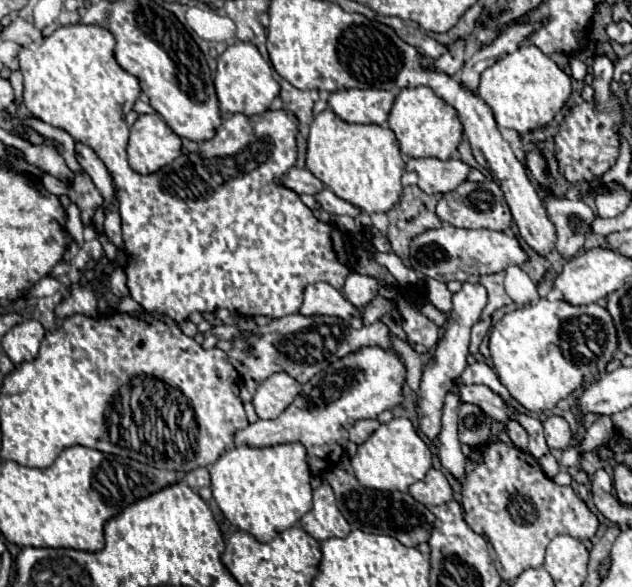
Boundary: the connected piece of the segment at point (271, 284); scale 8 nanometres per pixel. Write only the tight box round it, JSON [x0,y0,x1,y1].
[18,23,348,323]

